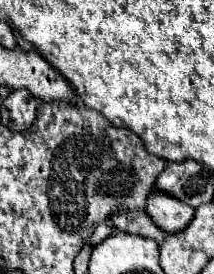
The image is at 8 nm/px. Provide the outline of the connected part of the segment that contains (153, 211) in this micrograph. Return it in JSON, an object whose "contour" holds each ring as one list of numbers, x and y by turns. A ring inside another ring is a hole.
{"contour":[[156,189,150,193,146,213,166,233,180,233,194,217,194,209,190,205]]}

